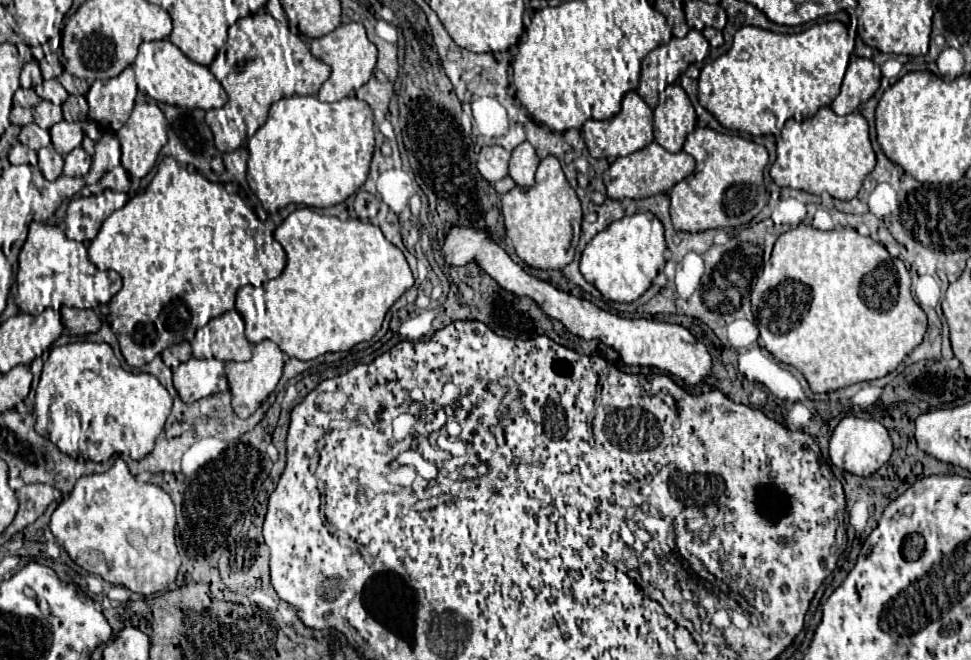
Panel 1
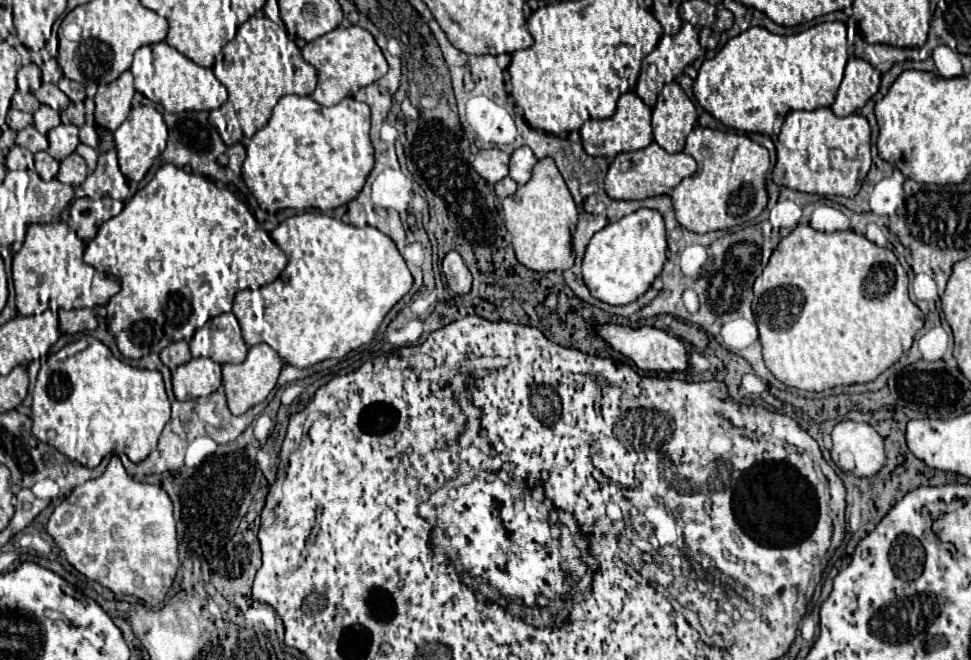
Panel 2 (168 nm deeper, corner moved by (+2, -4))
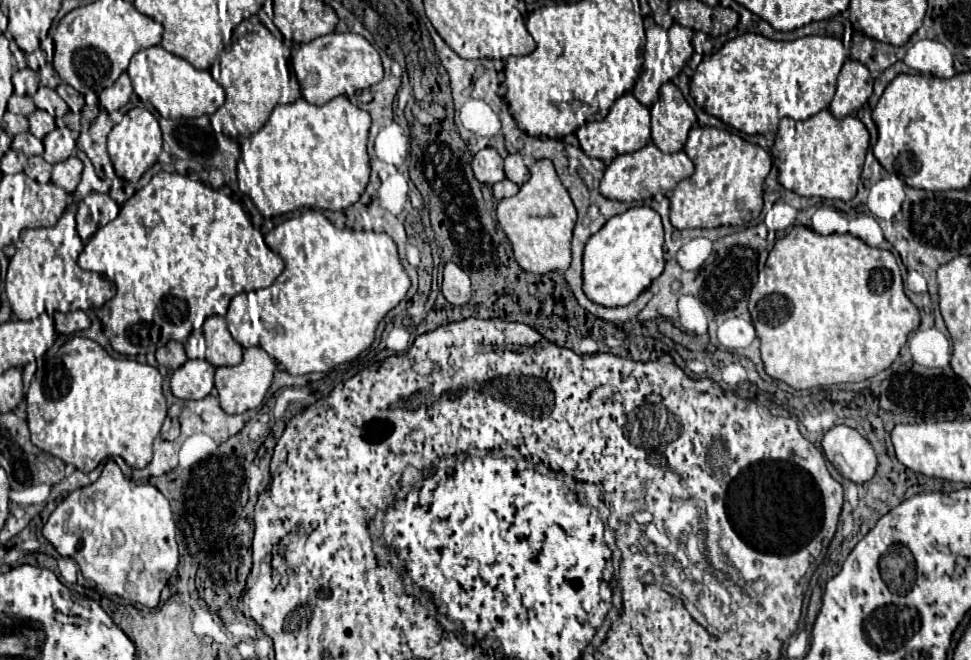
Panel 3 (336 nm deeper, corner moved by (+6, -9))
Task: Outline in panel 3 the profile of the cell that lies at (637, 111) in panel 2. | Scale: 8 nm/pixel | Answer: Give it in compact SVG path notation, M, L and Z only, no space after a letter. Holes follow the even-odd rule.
M624 93L610 109L610 113L602 121L592 121L582 125L576 131L579 146L584 149L588 157L602 159L604 163L610 163L616 155L622 153L634 153L642 149L650 141L650 109L642 105L632 93Z

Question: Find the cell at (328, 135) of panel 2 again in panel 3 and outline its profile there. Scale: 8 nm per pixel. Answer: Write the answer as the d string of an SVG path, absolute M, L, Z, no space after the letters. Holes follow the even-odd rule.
M304 97L290 105L278 105L266 125L242 141L238 163L238 185L264 217L276 217L300 207L340 211L354 205L364 193L370 177L370 159L366 153L370 117L346 97L334 97L324 105L312 105Z

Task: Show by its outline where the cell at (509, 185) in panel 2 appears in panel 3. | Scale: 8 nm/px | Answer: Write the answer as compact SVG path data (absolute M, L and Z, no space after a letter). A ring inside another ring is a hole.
M504 179L504 181L498 181L498 183L494 185L494 195L496 195L496 199L504 199L504 197L512 197L512 195L516 195L518 189L520 189L520 187L518 187L516 183Z

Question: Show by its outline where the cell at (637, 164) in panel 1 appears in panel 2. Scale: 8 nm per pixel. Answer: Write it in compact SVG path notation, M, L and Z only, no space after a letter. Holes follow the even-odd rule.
M656 142L636 152L622 152L610 164L608 174L604 178L604 190L614 200L644 200L658 194L670 194L674 186L678 186L684 178L696 172L696 160L684 152L668 154Z

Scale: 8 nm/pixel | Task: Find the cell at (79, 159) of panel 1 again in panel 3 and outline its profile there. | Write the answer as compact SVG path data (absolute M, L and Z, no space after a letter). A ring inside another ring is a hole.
M72 155L72 157L68 157L66 161L54 165L52 183L54 183L54 185L60 185L60 187L66 189L68 193L74 193L76 187L78 187L78 183L80 183L82 169L84 169L82 161Z

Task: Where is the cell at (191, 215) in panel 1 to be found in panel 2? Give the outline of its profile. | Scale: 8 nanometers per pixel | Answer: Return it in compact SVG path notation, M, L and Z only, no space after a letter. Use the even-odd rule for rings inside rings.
M164 164L164 166L154 174L154 178L152 178L142 190L138 190L138 192L132 196L132 200L124 206L124 210L122 210L118 216L110 218L108 222L104 222L104 224L98 228L96 238L90 240L88 246L86 246L86 250L84 250L84 262L90 264L90 266L94 266L96 270L100 270L100 272L104 272L104 274L112 274L112 276L116 276L116 278L120 280L122 292L118 292L116 296L112 296L110 302L108 302L108 312L112 312L110 318L108 318L108 330L110 330L110 334L116 338L116 344L118 344L118 350L122 352L122 356L132 358L132 360L138 360L138 358L144 358L144 356L156 352L156 350L164 350L170 342L178 342L178 340L190 342L192 336L194 336L194 332L196 332L196 328L198 328L198 314L200 314L202 310L208 312L208 308L210 308L210 318L228 312L228 310L232 308L236 292L246 290L246 288L258 290L260 286L274 282L274 280L282 274L282 270L286 268L288 258L286 258L286 254L274 244L274 240L270 238L270 234L260 228L260 224L256 222L256 218L252 216L252 212L246 208L246 204L240 202L230 190L218 188L214 182L210 182L210 180L208 180L206 176L202 176L202 174L186 172L183 168L176 168L174 164Z

